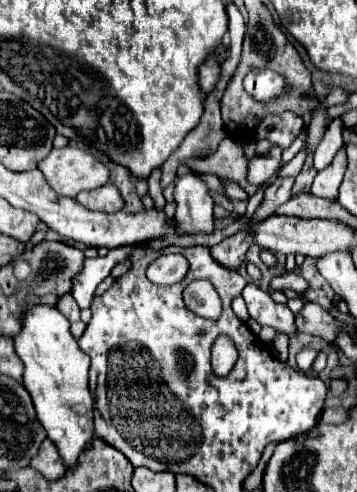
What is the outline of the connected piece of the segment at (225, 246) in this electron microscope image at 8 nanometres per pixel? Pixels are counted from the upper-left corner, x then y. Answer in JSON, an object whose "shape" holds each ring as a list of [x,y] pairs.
{"shape":[[[244,231],[226,237],[222,243],[210,247],[210,253],[214,257],[214,261],[218,261],[222,267],[226,269],[238,269],[246,257],[248,247],[252,245],[252,237],[246,235]]]}

